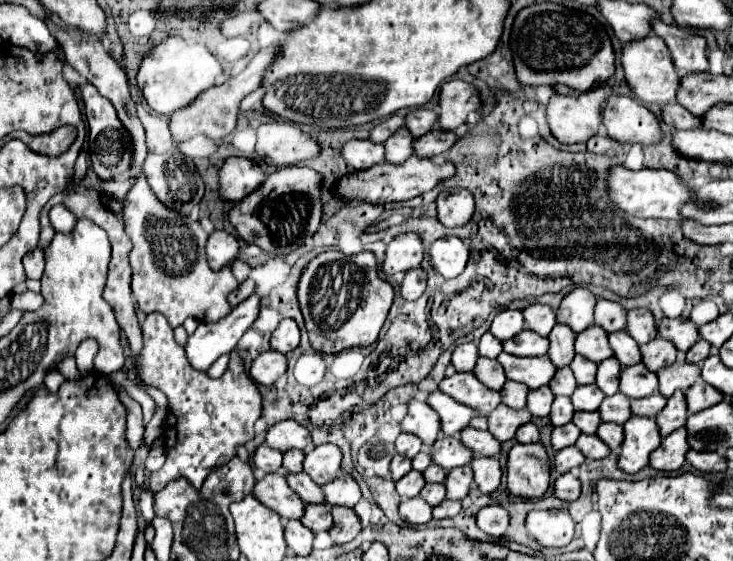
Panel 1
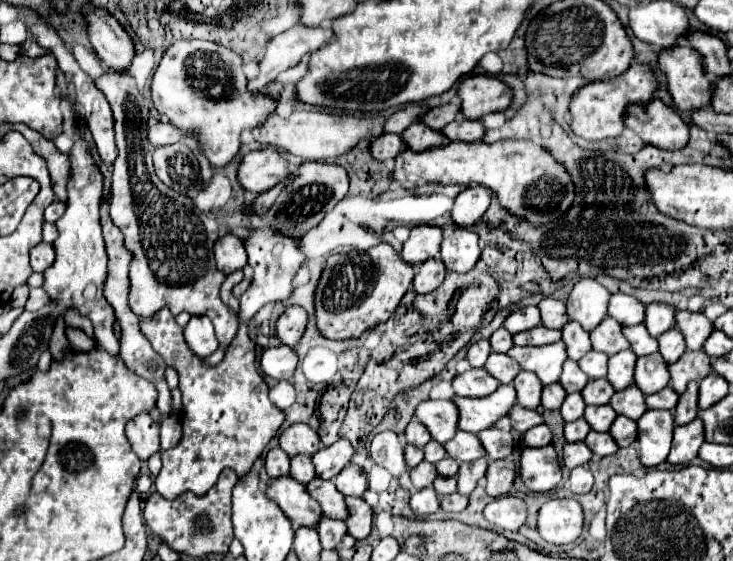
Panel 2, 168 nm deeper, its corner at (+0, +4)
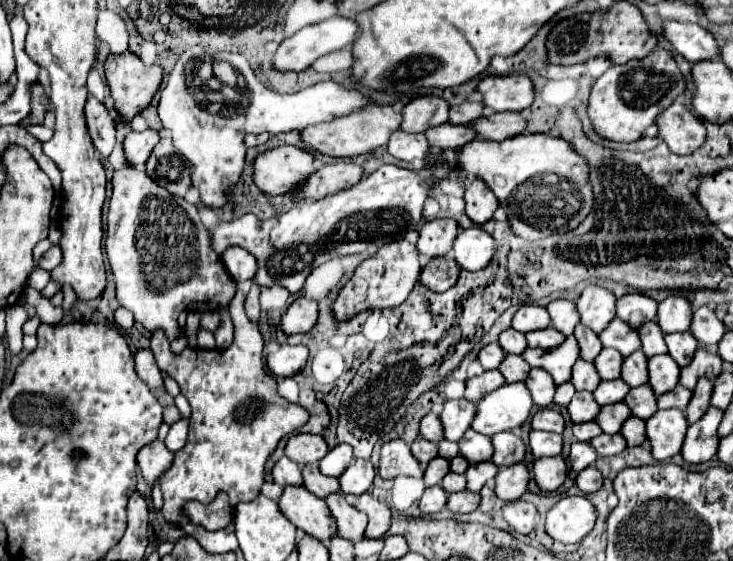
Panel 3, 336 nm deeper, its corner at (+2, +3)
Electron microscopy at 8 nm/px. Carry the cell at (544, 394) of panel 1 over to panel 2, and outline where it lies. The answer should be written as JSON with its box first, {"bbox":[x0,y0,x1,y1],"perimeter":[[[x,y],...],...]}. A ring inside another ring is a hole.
{"bbox":[541,382,567,410],"perimeter":[[[555,382],[555,384],[549,384],[549,386],[543,388],[543,402],[541,404],[547,410],[559,410],[563,400],[565,400],[565,396],[567,396],[565,388],[559,382]]]}

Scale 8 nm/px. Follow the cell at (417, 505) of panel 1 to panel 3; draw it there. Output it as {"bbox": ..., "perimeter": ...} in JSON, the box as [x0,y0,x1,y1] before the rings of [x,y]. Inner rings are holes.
{"bbox":[419,485,447,513],"perimeter":[[[433,485],[433,487],[427,487],[421,501],[419,501],[419,509],[421,513],[437,513],[445,507],[447,503],[447,493],[439,487],[439,485]]]}

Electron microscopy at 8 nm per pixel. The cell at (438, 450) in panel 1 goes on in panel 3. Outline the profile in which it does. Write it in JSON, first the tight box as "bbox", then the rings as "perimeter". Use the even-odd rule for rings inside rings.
{"bbox":[459,429,493,463],"perimeter":[[[469,429],[465,435],[459,439],[459,453],[469,461],[469,463],[479,463],[479,461],[489,461],[493,455],[493,445],[491,439]]]}

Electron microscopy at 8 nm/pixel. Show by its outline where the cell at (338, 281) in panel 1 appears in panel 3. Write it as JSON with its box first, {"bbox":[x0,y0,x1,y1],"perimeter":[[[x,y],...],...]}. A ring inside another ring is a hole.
{"bbox":[331,239,421,323],"perimeter":[[[405,239],[381,245],[377,253],[365,259],[355,269],[353,277],[339,289],[337,299],[331,305],[335,319],[341,323],[341,321],[349,321],[351,317],[367,309],[393,309],[401,305],[407,299],[413,285],[417,283],[419,273],[421,273],[421,261],[415,245],[411,245]]]}

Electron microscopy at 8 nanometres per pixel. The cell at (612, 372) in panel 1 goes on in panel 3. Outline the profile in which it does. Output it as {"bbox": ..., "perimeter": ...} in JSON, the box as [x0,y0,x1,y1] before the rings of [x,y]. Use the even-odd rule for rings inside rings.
{"bbox":[621,351,647,387],"perimeter":[[[635,351],[633,355],[623,359],[621,379],[629,387],[639,387],[639,385],[647,383],[647,357],[641,351]]]}

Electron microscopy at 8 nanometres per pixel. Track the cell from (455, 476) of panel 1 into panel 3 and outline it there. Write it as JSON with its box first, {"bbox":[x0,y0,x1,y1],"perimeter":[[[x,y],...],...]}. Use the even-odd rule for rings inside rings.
{"bbox":[465,461,499,493],"perimeter":[[[483,461],[483,463],[471,463],[465,471],[465,477],[467,477],[467,491],[473,491],[473,493],[479,493],[481,487],[485,485],[485,481],[493,479],[497,475],[499,467],[491,461]]]}

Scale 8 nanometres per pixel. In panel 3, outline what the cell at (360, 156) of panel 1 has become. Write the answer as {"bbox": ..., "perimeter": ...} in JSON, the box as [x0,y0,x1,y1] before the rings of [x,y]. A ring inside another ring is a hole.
{"bbox":[387,131,429,161],"perimeter":[[[395,131],[387,143],[387,151],[391,157],[399,159],[399,161],[423,161],[429,153],[429,143],[425,139],[423,133],[415,133],[415,135],[409,135],[409,133],[403,133],[403,131]]]}

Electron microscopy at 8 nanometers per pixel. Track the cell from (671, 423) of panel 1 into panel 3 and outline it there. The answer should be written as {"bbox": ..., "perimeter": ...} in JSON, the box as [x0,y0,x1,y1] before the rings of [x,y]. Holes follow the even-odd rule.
{"bbox":[685,377,713,423],"perimeter":[[[701,377],[697,381],[697,387],[693,391],[693,397],[689,401],[689,407],[685,409],[685,417],[689,419],[689,423],[695,423],[703,417],[703,413],[707,411],[709,407],[709,397],[711,397],[711,389],[713,389],[713,383],[705,377]]]}

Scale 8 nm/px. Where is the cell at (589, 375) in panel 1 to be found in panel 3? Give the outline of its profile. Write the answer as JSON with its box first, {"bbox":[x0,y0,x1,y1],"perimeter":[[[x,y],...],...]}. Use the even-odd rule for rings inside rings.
{"bbox":[593,349,621,379],"perimeter":[[[603,349],[597,359],[593,361],[593,365],[597,367],[597,373],[601,379],[619,379],[621,373],[621,353],[613,351],[613,349]]]}

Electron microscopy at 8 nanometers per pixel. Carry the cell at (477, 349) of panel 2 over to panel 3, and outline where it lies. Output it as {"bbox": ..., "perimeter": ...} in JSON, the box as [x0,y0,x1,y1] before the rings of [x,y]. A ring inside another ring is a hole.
{"bbox":[477,343,505,369],"perimeter":[[[489,343],[479,351],[477,361],[481,363],[483,369],[497,369],[503,357],[505,357],[505,351],[497,343]]]}

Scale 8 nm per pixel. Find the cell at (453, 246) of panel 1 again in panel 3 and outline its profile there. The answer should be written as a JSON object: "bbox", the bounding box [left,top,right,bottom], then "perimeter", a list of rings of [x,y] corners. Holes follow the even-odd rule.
{"bbox":[453,227,495,271],"perimeter":[[[481,227],[465,229],[453,241],[453,259],[465,271],[483,269],[495,253],[493,237],[485,233]]]}

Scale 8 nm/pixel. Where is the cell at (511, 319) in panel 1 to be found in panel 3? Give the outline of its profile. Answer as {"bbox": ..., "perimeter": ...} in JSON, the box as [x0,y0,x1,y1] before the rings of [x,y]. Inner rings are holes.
{"bbox":[511,305,551,333],"perimeter":[[[523,305],[515,313],[511,327],[517,329],[517,331],[521,331],[521,333],[529,333],[529,331],[545,329],[545,327],[549,327],[549,323],[551,323],[551,317],[549,317],[549,313],[547,313],[545,307]]]}

